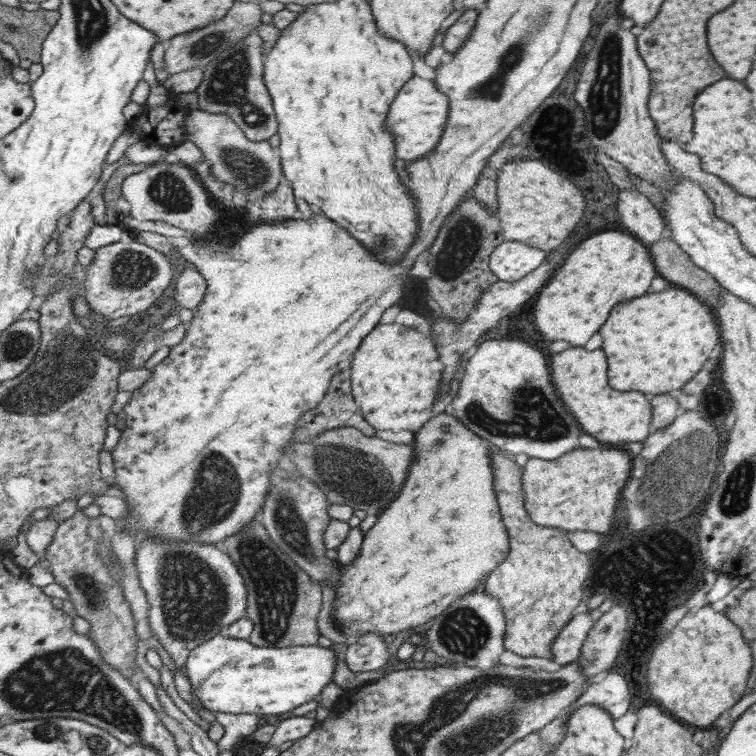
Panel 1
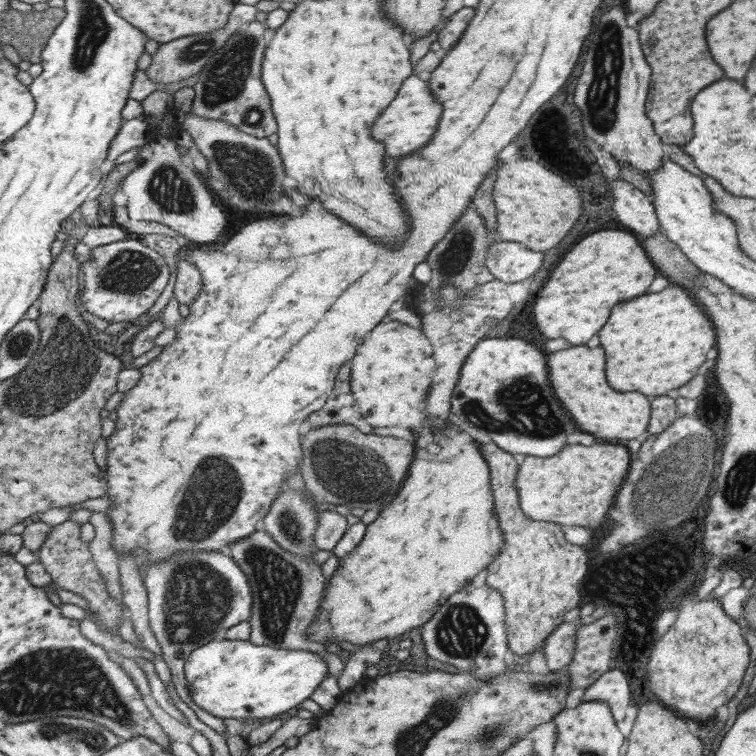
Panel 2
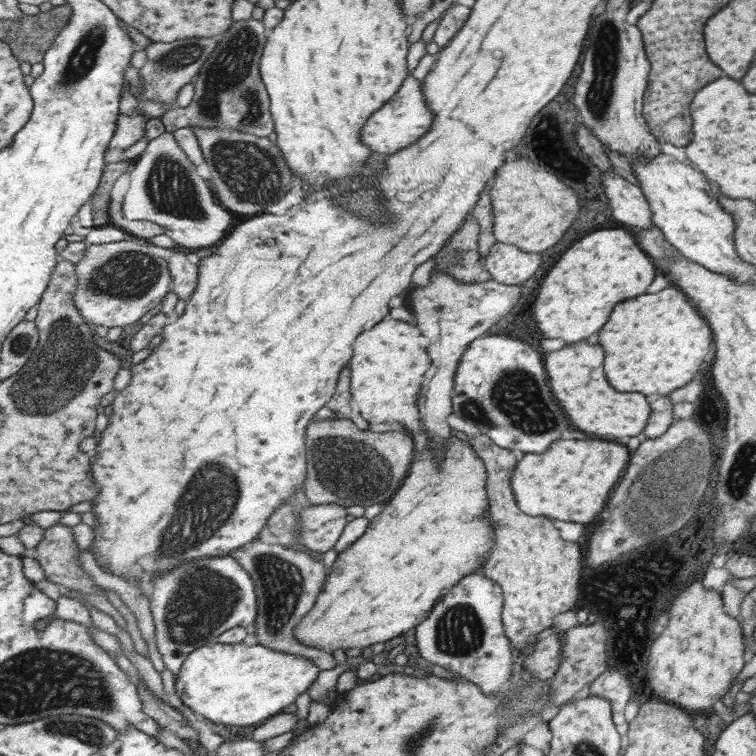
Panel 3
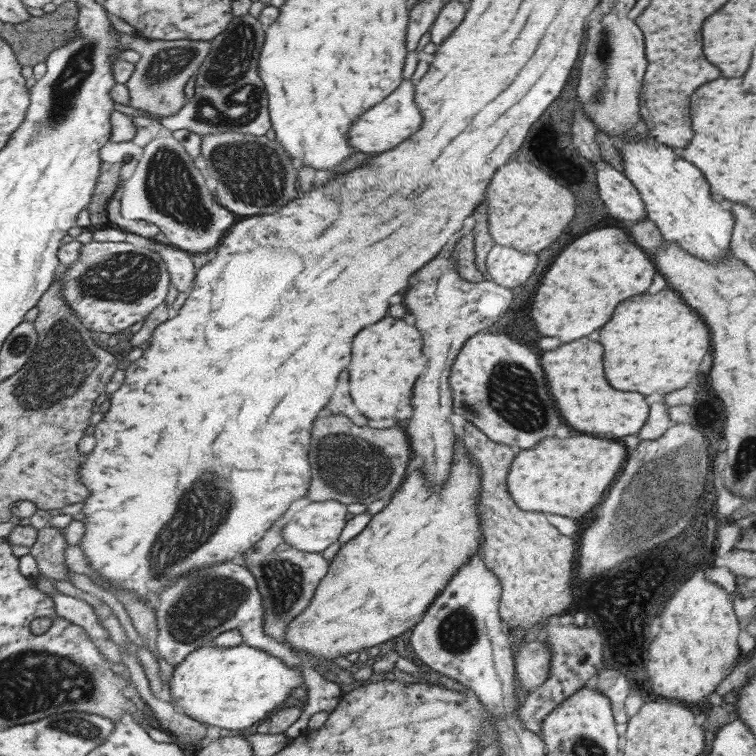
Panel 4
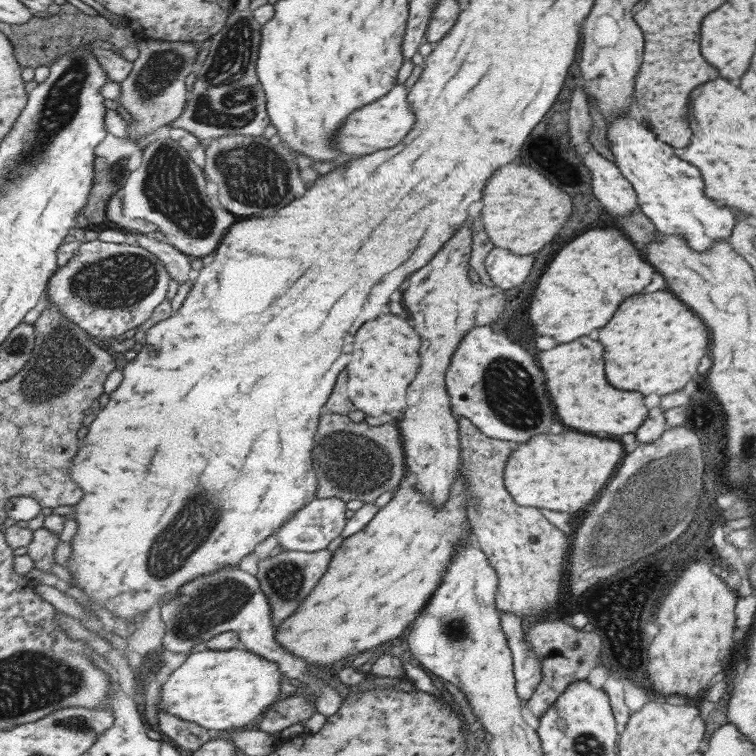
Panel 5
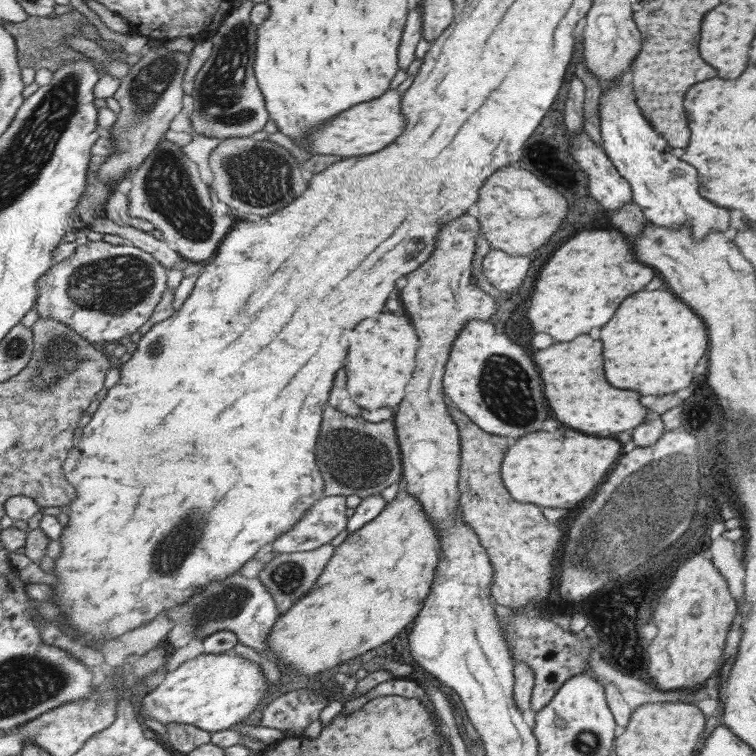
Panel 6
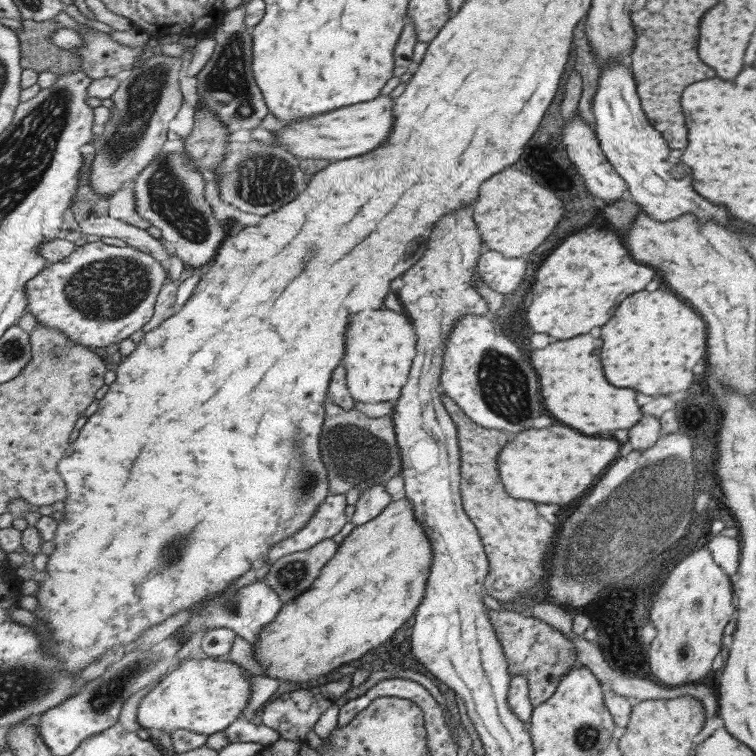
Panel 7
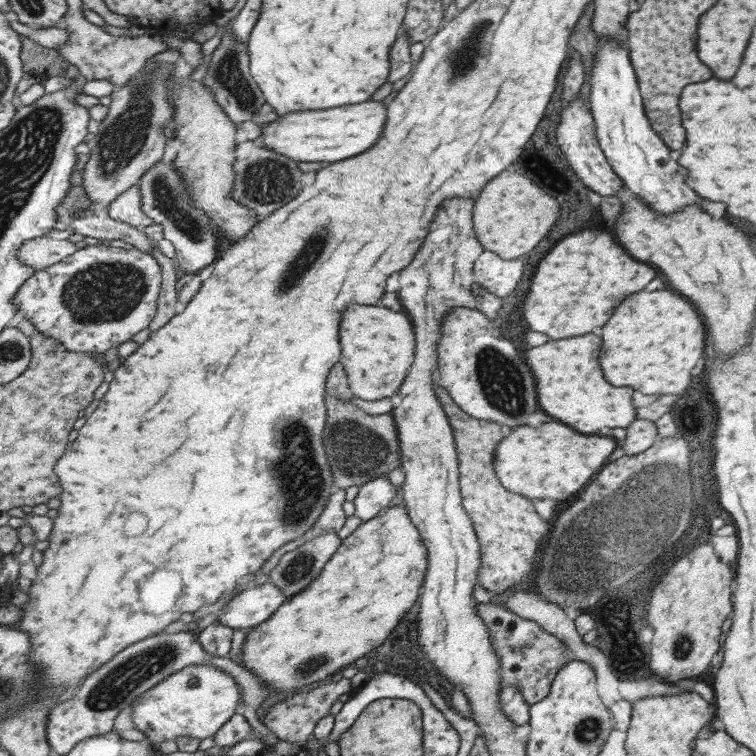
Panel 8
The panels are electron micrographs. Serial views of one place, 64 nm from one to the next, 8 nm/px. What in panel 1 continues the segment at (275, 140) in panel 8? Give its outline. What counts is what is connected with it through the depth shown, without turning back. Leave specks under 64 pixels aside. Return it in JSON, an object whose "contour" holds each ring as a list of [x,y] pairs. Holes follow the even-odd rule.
{"contour":[[[411,78],[407,86],[403,86],[403,94],[395,98],[395,110],[391,110],[391,118],[387,118],[387,130],[391,130],[391,136],[395,138],[395,146],[399,146],[399,158],[405,162],[415,162],[421,156],[431,154],[433,146],[437,146],[443,130],[445,130],[445,118],[447,118],[447,102],[445,94],[441,94],[435,88],[433,80],[423,78]]]}

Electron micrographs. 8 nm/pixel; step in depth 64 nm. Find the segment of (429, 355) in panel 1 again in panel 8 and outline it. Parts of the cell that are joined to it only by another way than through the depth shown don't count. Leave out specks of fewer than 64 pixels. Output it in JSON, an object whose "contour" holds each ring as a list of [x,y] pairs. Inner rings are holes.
{"contour":[[[359,306],[355,322],[343,322],[343,364],[355,402],[391,396],[403,382],[413,360],[413,330],[407,316],[379,306]]]}

